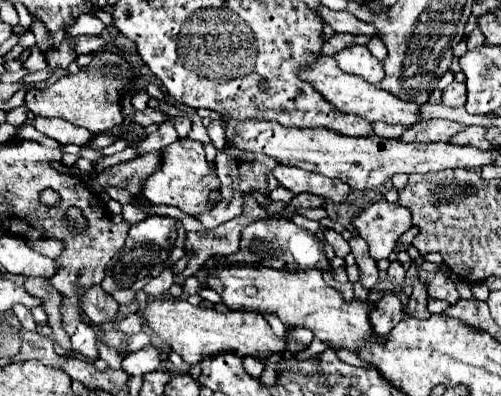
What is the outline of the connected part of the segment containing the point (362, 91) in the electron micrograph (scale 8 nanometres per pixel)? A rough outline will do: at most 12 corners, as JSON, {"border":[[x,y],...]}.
{"border":[[319,57],[299,73],[339,111],[413,127],[421,109]]}

